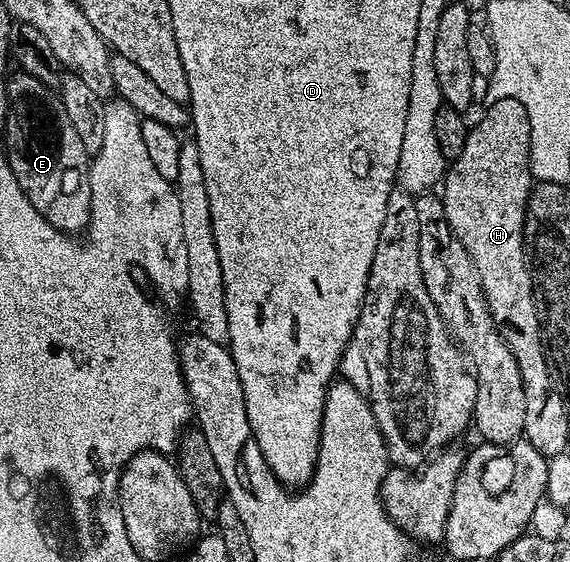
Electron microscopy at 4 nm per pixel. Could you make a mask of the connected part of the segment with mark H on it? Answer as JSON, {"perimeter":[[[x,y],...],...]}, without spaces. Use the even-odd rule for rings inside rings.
{"perimeter":[[[516,98],[492,100],[485,106],[486,113],[479,118],[478,125],[467,131],[464,150],[449,165],[440,199],[452,234],[456,234],[464,250],[468,250],[480,274],[490,313],[495,321],[510,324],[508,343],[516,358],[516,366],[520,366],[524,390],[528,394],[546,392],[550,388],[552,368],[548,363],[548,349],[542,334],[540,308],[536,303],[524,238],[526,203],[532,187],[532,126],[528,110]]]}

